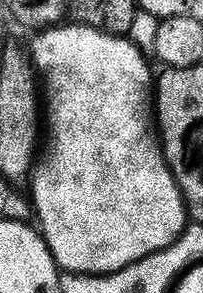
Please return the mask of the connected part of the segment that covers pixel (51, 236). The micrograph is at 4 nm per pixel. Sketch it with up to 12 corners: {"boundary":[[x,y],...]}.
{"boundary":[[33,35],[57,268],[108,275],[184,232],[131,38]]}

